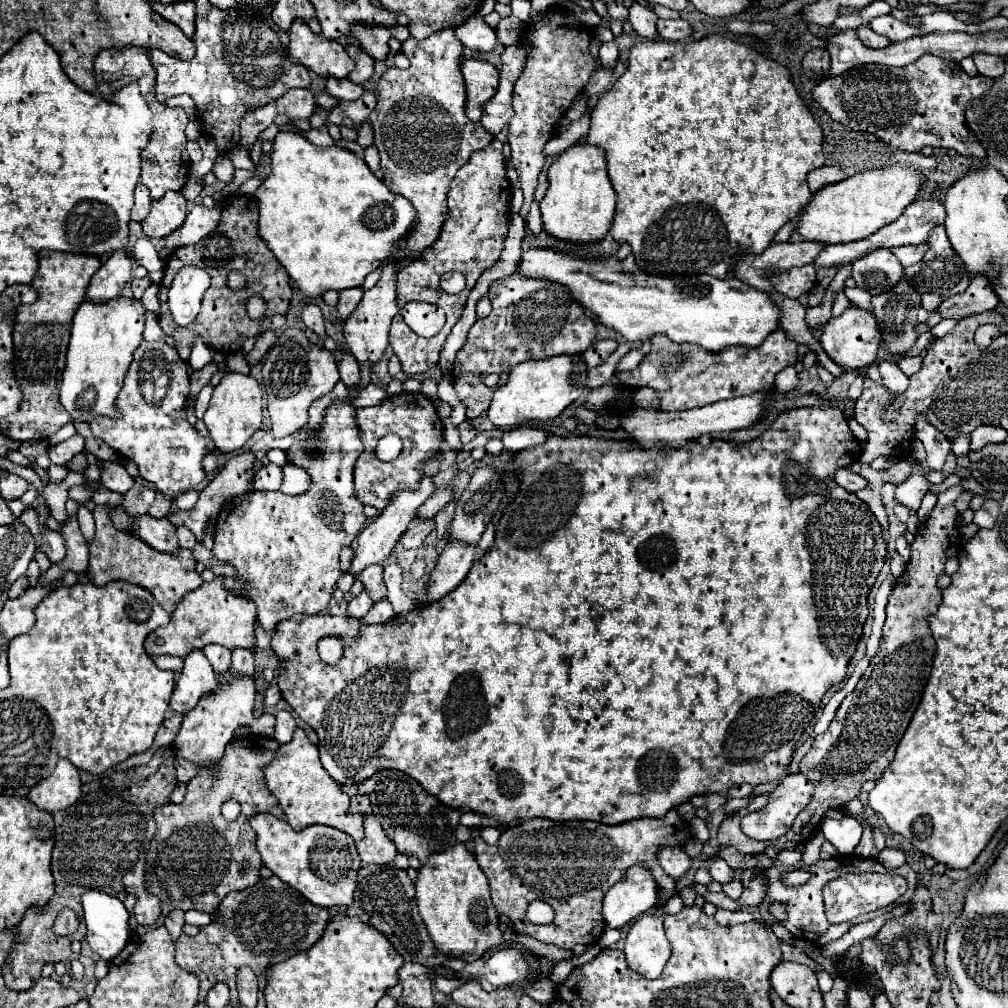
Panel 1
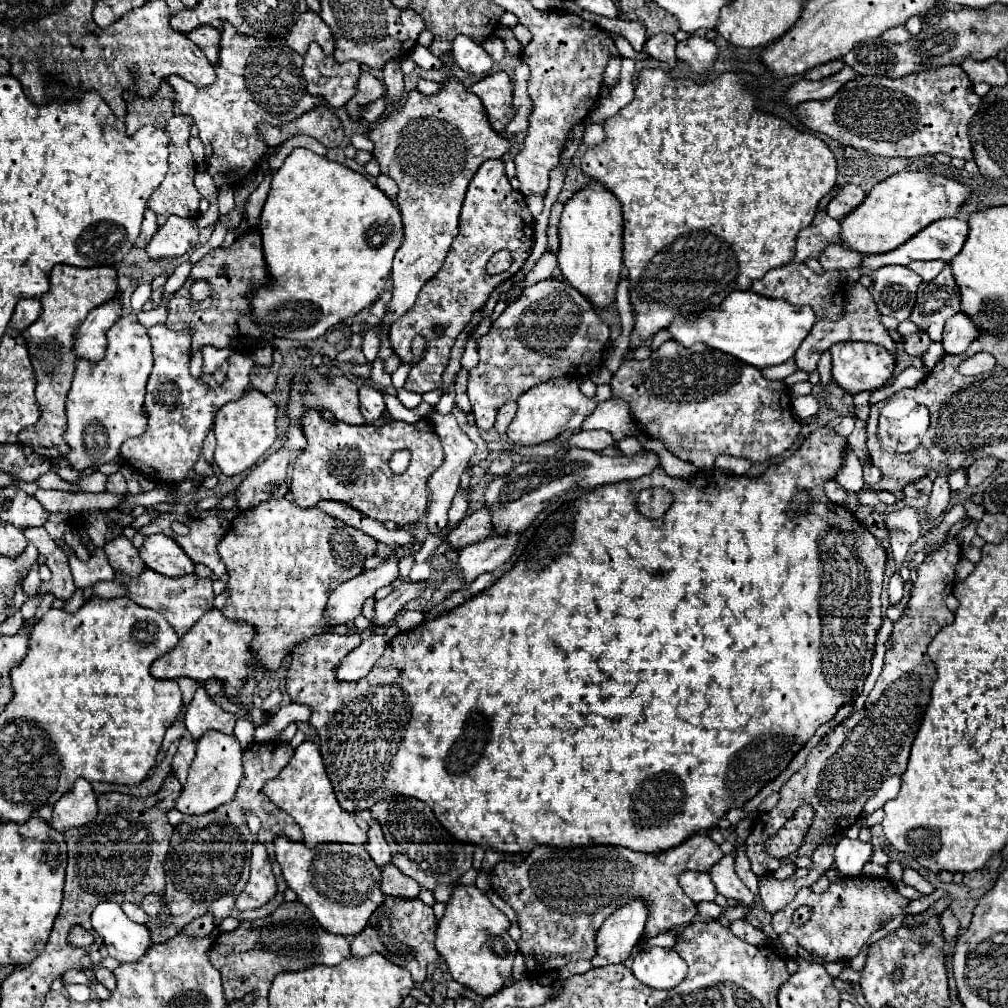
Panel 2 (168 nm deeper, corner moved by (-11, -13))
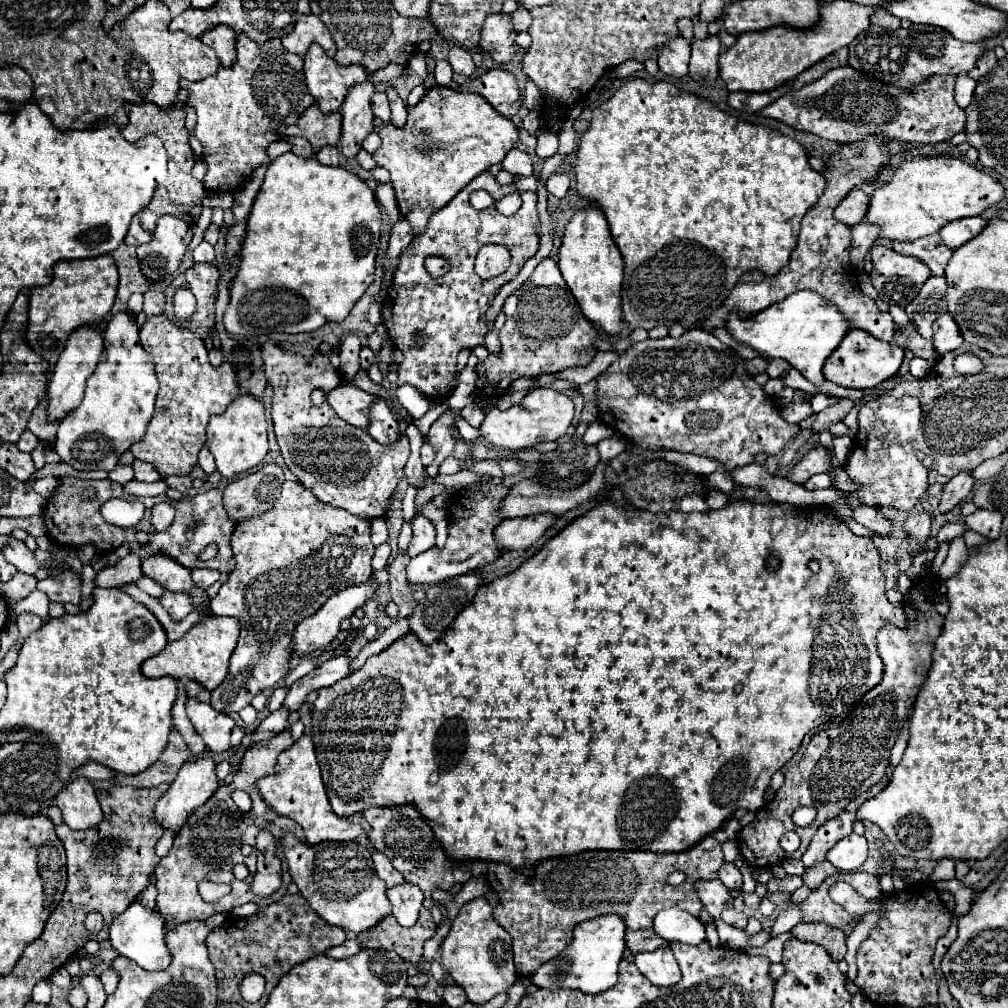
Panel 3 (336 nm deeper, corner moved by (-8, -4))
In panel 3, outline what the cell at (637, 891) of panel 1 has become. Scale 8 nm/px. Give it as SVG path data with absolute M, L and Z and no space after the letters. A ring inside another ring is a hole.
M605 915L583 921L573 929L573 941L559 957L543 963L533 975L531 983L539 989L579 989L589 995L603 993L617 983L617 965L625 951L625 925L621 917Z

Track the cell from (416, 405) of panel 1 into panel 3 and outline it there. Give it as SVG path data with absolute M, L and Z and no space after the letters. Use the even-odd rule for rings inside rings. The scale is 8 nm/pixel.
M265 343L261 347L263 361L265 361L265 377L269 387L273 389L271 395L271 417L275 425L275 437L281 449L281 455L285 459L285 465L289 471L321 501L333 507L341 507L353 515L359 515L363 519L381 517L381 513L387 513L389 499L395 493L401 477L403 467L409 459L409 441L403 435L395 445L383 447L379 445L367 431L357 429L349 423L345 423L325 401L321 407L313 405L311 393L314 389L321 389L327 395L330 390L343 383L341 373L329 363L327 355L317 353L313 359L305 359L299 353L289 353L277 347L275 343Z

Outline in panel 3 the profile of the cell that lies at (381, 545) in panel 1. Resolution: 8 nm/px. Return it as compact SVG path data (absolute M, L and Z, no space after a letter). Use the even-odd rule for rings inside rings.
M371 577L367 583L363 585L353 585L353 587L347 587L343 591L339 591L337 595L333 595L313 617L307 617L303 619L295 633L293 633L293 643L291 643L291 657L307 657L315 651L323 651L331 645L331 641L335 641L337 633L339 633L339 623L347 617L353 615L353 611L361 605L365 605L371 597L373 597L373 591L375 591L375 577Z

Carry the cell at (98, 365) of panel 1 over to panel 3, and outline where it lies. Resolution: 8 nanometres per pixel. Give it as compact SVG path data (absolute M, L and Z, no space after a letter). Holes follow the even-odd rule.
M127 311L113 315L107 323L105 349L99 357L99 365L87 379L83 403L59 425L53 449L63 463L77 471L111 471L119 465L119 457L129 451L135 441L143 439L153 417L155 395L159 391L153 367L151 355L143 351L139 343L135 317Z

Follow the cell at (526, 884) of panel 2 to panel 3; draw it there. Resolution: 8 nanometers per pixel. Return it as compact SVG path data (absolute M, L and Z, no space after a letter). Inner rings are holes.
M705 837L687 851L667 855L651 851L585 851L571 857L547 859L535 867L535 879L527 879L505 863L489 863L487 881L499 895L499 905L493 907L493 919L513 939L515 969L521 977L531 977L539 965L557 957L571 943L577 923L599 915L615 913L625 919L625 943L633 955L655 951L669 947L669 941L653 933L655 913L667 907L679 907L699 917L703 903L695 893L695 883L699 879L715 879L723 863L721 845L713 837ZM675 871L687 875L679 887L667 883L667 877Z

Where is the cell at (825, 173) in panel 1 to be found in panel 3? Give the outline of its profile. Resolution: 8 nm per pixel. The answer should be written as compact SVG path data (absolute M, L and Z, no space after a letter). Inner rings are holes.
M853 189L835 209L835 219L853 227L863 221L869 205L869 195L865 195L861 189Z

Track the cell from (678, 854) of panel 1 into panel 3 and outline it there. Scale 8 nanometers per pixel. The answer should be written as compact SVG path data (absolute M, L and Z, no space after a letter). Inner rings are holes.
M713 879L713 881L699 881L695 885L695 891L697 891L699 899L703 901L705 909L709 911L709 915L719 919L721 911L727 907L727 903L731 899L729 889L719 879Z

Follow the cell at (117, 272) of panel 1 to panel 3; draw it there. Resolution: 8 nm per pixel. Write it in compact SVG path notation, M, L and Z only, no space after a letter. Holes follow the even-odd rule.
M101 323L99 329L91 329L91 327L81 327L75 333L71 333L57 365L53 371L53 379L49 377L49 389L47 389L47 417L49 421L63 421L71 411L75 411L79 407L79 403L83 401L83 391L85 391L85 381L87 377L95 371L99 355L103 353L103 337L101 337L101 329L105 323Z

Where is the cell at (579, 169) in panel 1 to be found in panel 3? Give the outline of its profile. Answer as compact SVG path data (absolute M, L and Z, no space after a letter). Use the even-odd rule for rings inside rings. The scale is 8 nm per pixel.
M587 205L583 211L577 211L573 215L573 219L569 221L561 247L559 247L559 269L563 273L563 279L567 283L567 287L571 289L573 297L577 299L581 313L585 313L585 317L601 327L607 335L619 335L621 333L621 323L623 323L623 311L621 311L621 283L623 283L623 257L609 233L609 225L605 221L605 215L601 213L601 209L597 205Z

